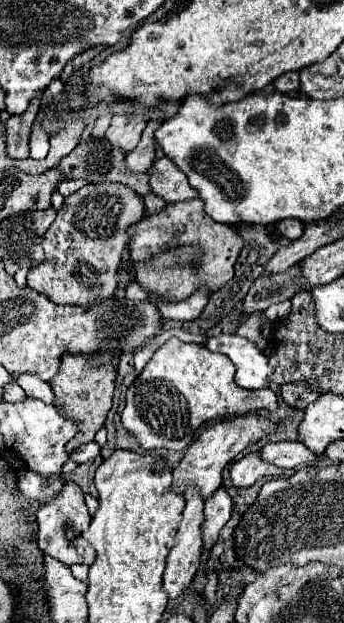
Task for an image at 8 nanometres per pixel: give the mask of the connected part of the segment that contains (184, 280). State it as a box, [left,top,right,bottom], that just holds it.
[127,199,243,305]

